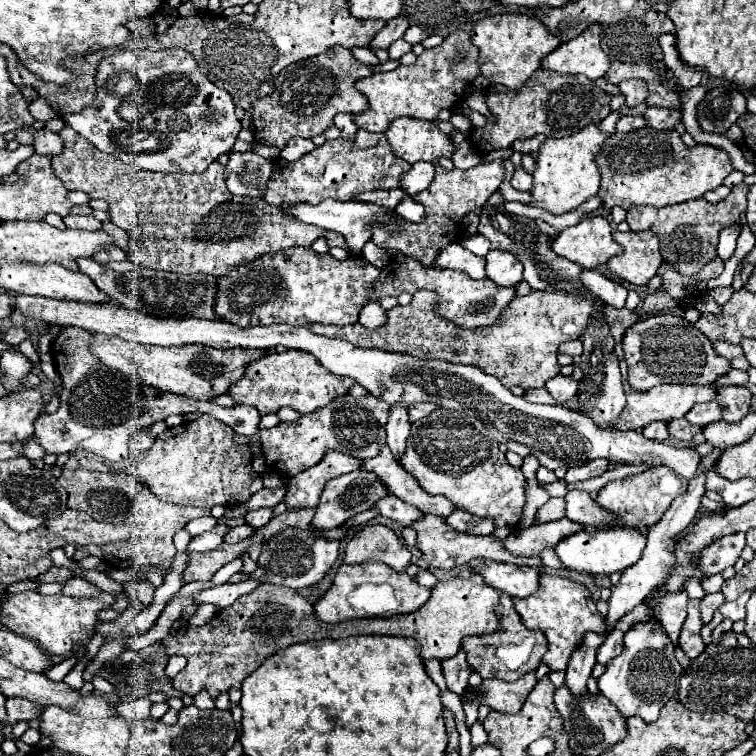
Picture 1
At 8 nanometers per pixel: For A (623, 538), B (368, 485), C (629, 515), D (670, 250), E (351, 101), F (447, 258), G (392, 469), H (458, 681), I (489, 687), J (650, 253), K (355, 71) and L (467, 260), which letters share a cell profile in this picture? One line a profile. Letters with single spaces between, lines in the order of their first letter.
A
B
C
D
E K
F L
G
H
I
J

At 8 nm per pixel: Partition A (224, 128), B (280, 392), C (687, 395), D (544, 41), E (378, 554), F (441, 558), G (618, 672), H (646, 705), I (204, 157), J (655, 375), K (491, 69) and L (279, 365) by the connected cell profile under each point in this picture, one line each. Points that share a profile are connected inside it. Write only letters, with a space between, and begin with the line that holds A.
A I
B L
C
D K
E
F
G H
J

